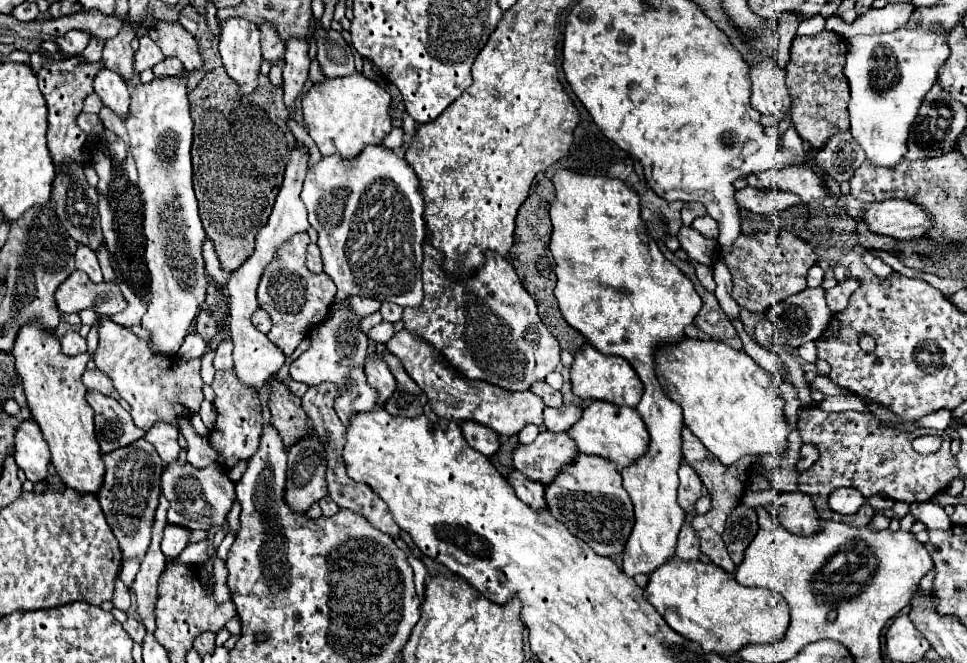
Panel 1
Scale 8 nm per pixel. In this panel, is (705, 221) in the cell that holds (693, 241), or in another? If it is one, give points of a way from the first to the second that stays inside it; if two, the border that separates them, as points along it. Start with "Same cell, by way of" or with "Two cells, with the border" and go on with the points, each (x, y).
Two cells, with the border (691, 226), (692, 228), (694, 228), (694, 230), (700, 232), (700, 234), (702, 234), (704, 238), (717, 239)

